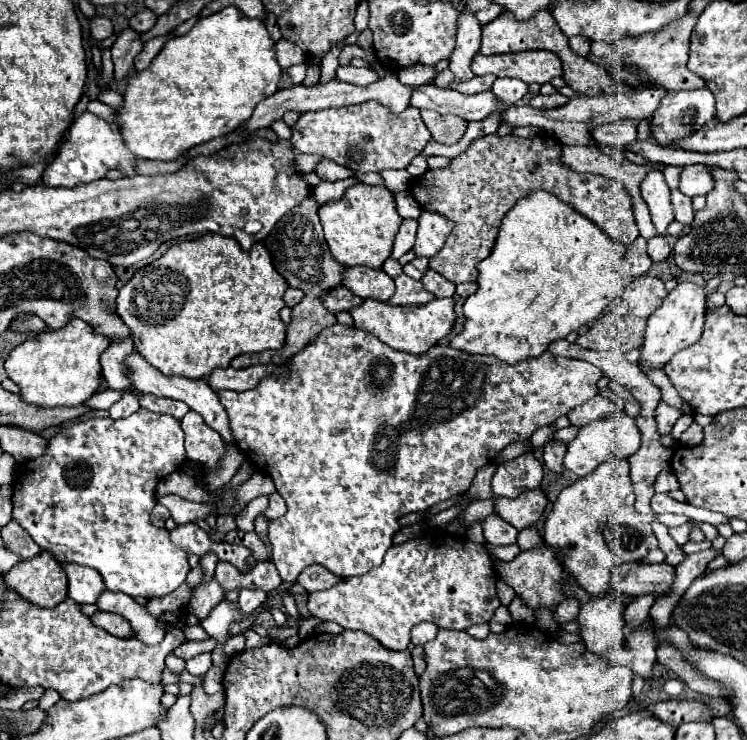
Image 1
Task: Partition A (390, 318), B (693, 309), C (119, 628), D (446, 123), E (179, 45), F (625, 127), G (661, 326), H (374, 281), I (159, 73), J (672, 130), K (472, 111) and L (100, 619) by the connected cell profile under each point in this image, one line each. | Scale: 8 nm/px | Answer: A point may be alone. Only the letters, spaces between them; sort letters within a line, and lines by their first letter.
A
B G
C L
D
E I
F
H
J
K

